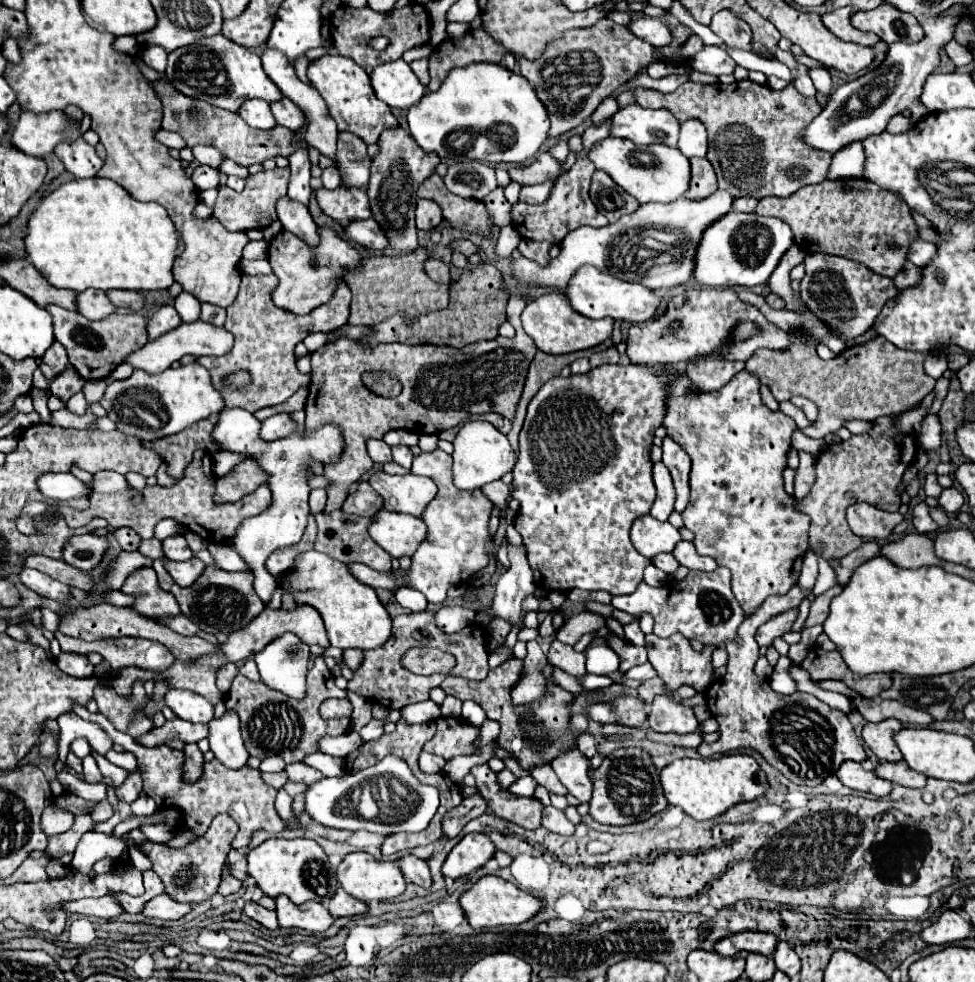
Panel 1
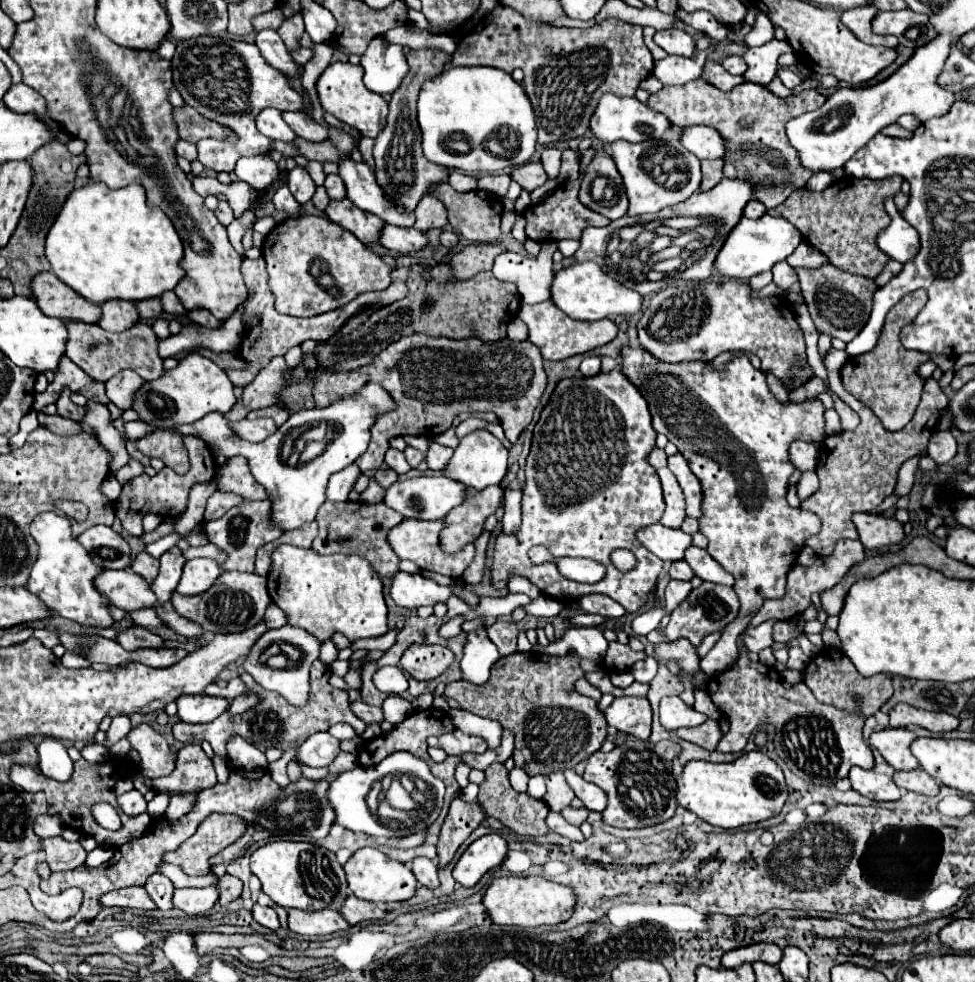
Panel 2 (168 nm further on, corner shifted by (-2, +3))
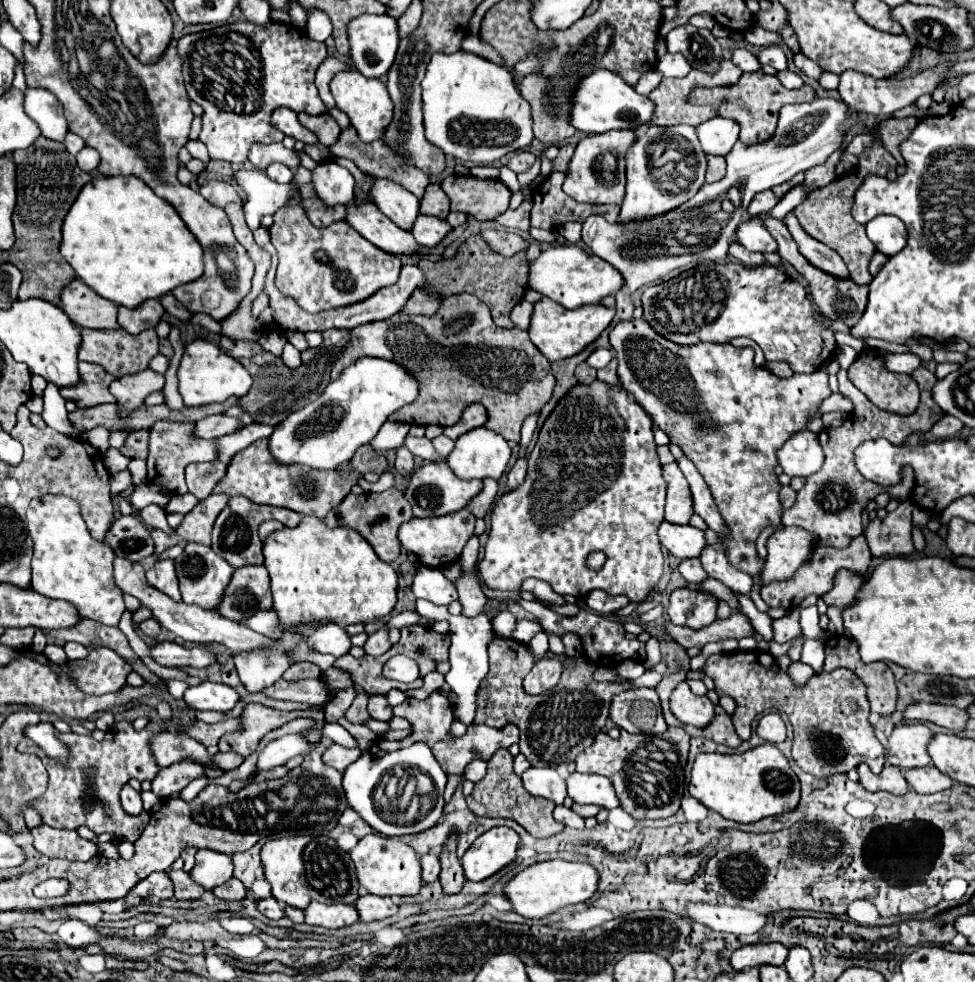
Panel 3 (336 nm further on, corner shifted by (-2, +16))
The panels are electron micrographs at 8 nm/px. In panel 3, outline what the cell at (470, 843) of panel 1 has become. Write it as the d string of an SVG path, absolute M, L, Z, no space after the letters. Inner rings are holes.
M492 828L484 832L464 854L464 874L472 882L482 882L514 862L520 836L512 828Z

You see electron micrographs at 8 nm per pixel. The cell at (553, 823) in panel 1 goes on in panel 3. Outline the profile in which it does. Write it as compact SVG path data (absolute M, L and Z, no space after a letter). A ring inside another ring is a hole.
M556 806L554 808L554 818L558 820L558 822L562 822L564 826L572 826L572 828L584 828L584 818L582 816L578 816L576 812L572 812L570 808L566 808L566 806Z

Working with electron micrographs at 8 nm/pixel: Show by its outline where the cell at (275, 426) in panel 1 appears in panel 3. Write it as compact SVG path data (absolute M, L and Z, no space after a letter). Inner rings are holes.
M222 414L208 416L208 418L194 424L194 436L202 438L202 440L220 438L220 436L236 432L236 430L240 430L240 422L236 418L228 418Z

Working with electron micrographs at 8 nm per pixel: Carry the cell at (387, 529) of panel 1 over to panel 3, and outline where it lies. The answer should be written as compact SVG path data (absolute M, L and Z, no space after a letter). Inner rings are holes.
M458 510L440 518L412 518L400 526L400 542L408 552L414 552L418 560L428 568L442 568L444 564L456 562L462 554L462 548L474 534L476 518L468 510Z

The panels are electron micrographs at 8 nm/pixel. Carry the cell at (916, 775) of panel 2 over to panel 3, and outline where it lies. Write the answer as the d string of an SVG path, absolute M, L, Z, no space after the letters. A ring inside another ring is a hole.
M936 766L904 770L904 776L906 776L906 782L910 784L910 788L918 794L936 794L936 792L954 788L954 784L956 784L952 778L942 774Z

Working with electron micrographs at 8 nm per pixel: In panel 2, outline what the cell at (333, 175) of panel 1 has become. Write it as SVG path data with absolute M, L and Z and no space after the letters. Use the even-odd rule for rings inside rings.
M334 173L326 175L324 187L326 187L330 199L342 199L342 197L346 197L346 189L344 189L344 183L342 183L340 175L334 175Z

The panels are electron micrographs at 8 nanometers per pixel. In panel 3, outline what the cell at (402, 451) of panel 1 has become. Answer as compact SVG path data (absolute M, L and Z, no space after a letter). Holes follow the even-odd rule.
M406 436L404 440L404 446L414 454L414 456L420 456L422 460L428 460L428 462L444 462L446 458L440 456L432 442L428 438L414 438L414 436Z

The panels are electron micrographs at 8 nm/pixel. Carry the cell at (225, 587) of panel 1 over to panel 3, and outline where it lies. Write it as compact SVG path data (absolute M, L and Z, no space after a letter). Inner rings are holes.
M264 566L234 570L218 614L230 620L246 620L260 610L272 610L268 570Z

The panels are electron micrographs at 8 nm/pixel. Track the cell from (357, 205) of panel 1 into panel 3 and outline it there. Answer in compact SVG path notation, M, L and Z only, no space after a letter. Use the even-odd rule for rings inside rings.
M348 204L346 222L352 224L366 240L394 256L414 256L420 246L410 232L400 230L392 220L388 220L376 204Z

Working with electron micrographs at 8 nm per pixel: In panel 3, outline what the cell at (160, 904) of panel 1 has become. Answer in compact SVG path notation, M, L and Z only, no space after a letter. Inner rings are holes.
M198 850L196 866L190 872L190 876L196 884L204 886L206 890L212 890L214 886L220 886L226 880L230 880L232 872L234 872L232 856L222 852L212 852L212 850Z

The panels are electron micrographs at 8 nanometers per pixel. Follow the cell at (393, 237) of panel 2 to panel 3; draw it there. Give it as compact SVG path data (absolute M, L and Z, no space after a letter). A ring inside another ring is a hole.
M418 216L412 228L412 236L420 246L436 246L446 238L448 232L452 232L452 226L446 220L434 216Z

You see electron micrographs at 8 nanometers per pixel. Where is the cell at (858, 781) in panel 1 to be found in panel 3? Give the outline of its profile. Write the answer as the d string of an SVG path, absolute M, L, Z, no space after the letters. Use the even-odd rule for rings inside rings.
M866 764L858 766L858 774L860 774L860 784L868 790L868 792L890 792L896 796L904 796L908 792L908 782L902 774L900 768L886 764L882 774L874 774Z

